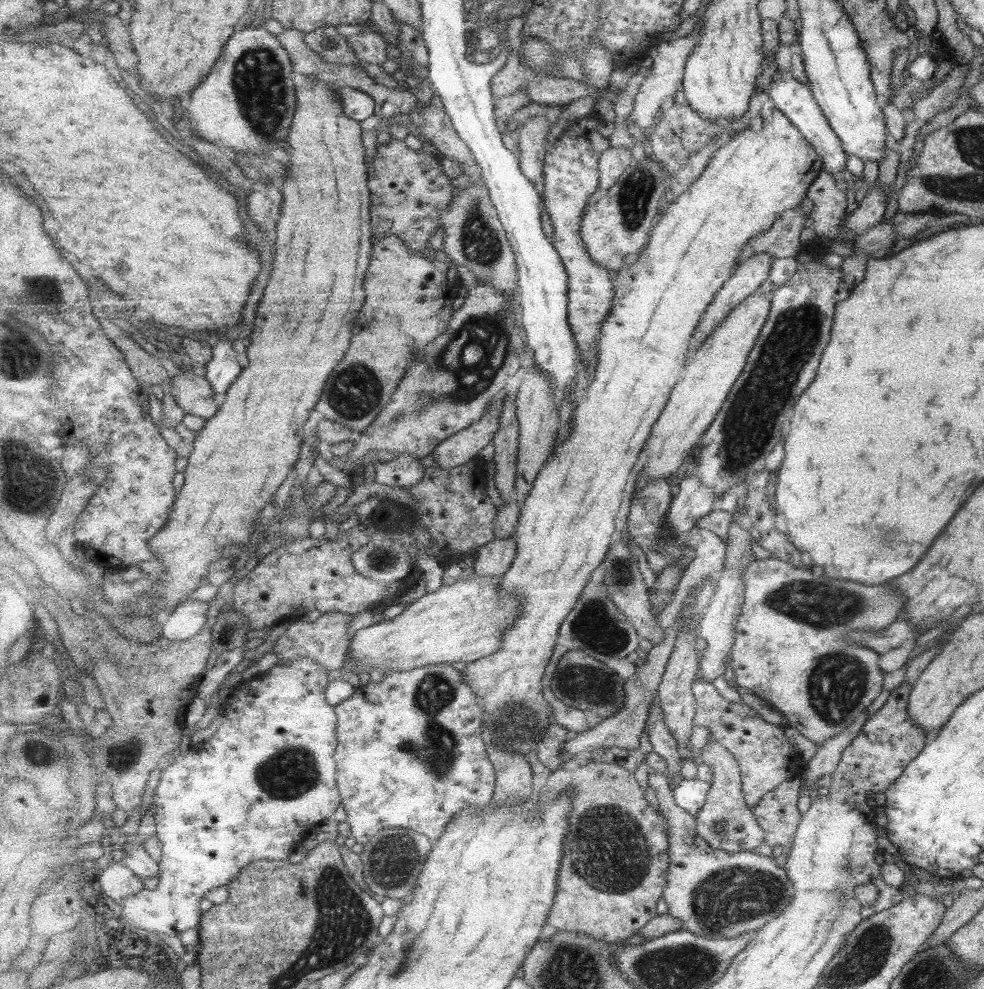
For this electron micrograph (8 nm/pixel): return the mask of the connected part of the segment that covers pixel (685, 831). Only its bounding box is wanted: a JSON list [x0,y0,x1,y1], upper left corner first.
[648,775,793,938]

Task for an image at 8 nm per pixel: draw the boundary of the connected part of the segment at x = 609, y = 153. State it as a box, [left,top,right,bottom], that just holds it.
[600,147,635,190]

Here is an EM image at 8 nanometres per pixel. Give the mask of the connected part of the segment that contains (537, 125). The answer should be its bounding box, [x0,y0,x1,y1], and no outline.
[515,115,551,184]

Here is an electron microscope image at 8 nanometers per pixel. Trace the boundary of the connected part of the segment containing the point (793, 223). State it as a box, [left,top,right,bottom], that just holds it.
[738,205,808,264]

